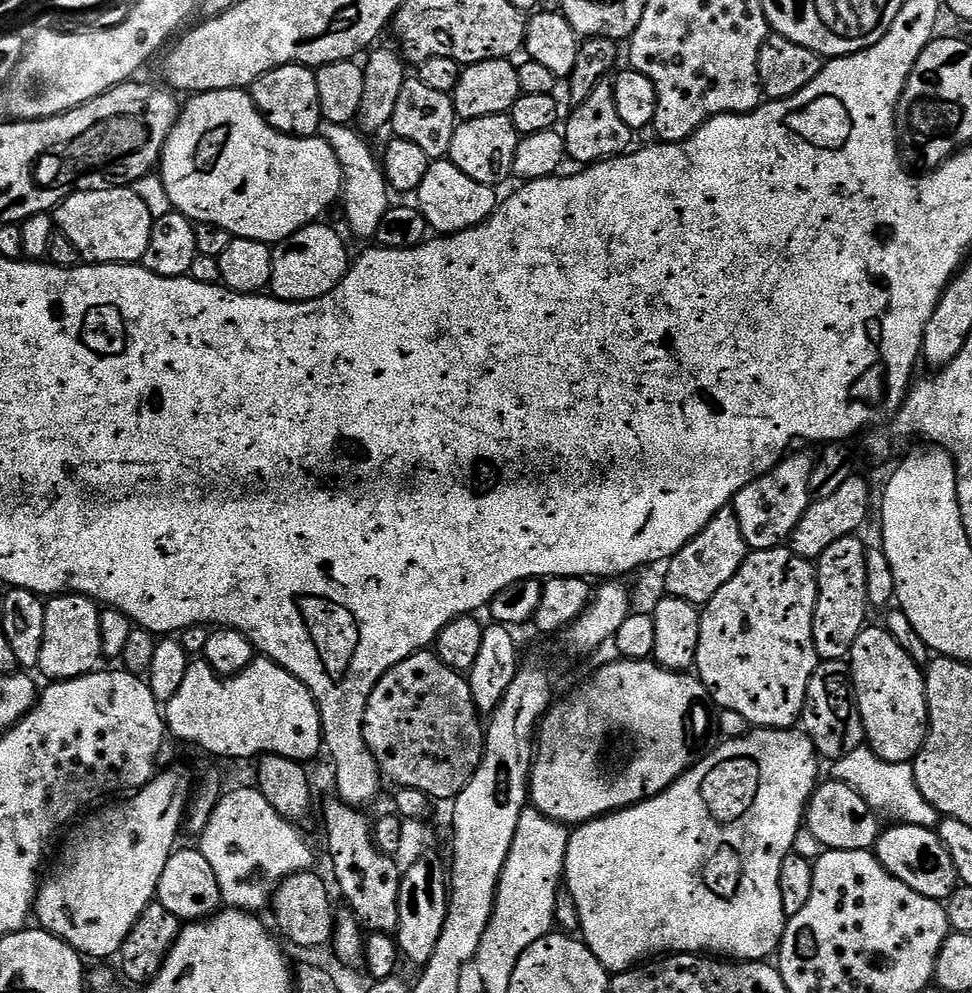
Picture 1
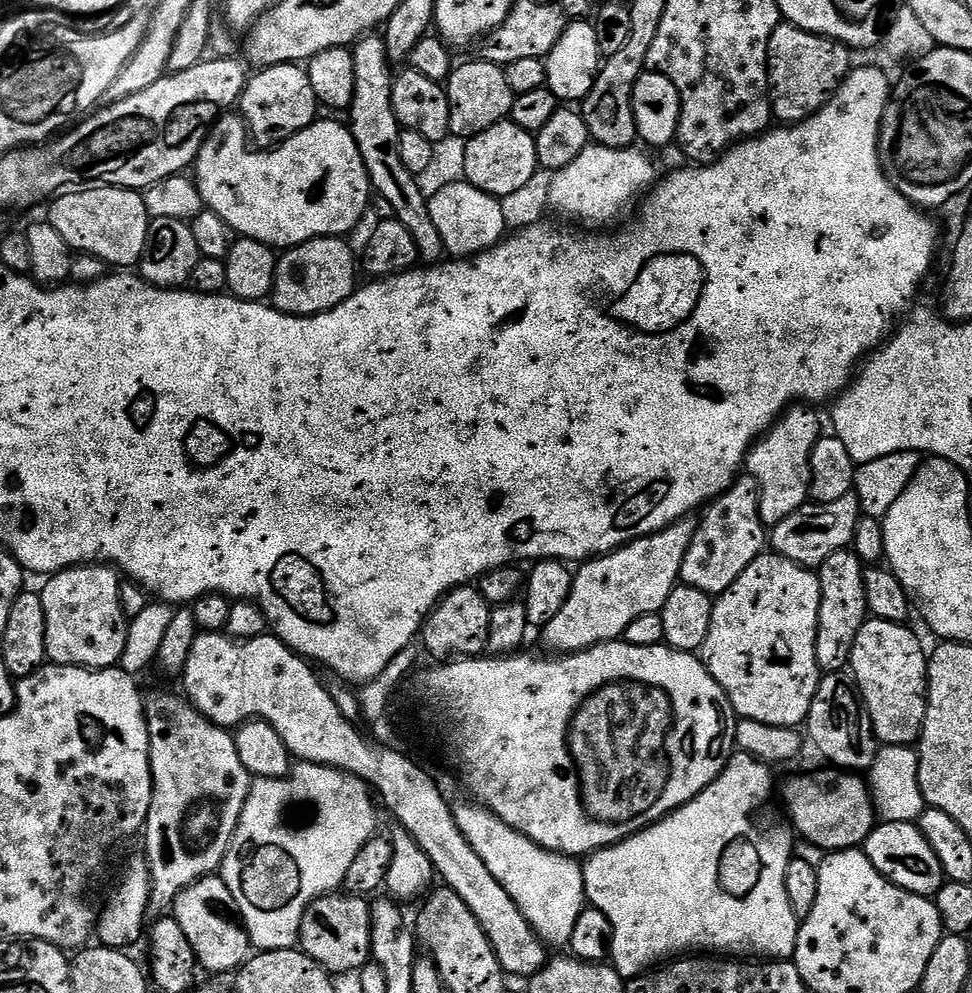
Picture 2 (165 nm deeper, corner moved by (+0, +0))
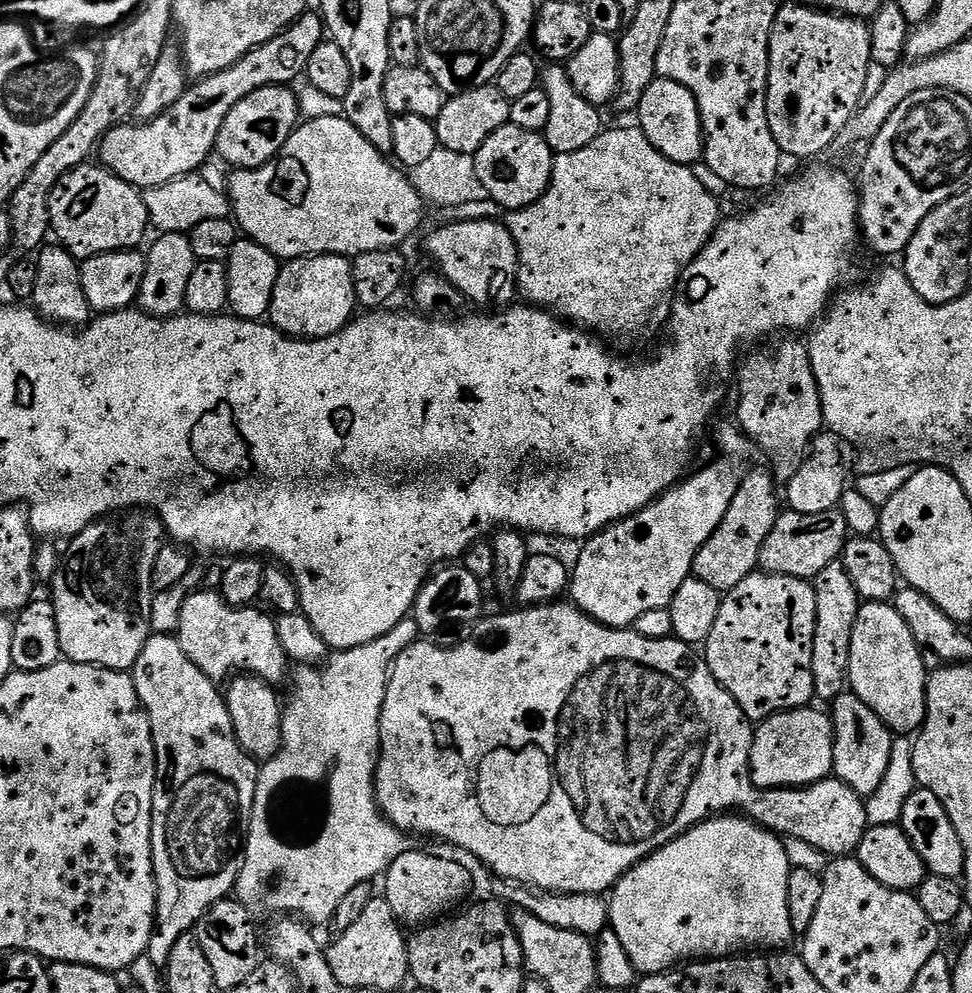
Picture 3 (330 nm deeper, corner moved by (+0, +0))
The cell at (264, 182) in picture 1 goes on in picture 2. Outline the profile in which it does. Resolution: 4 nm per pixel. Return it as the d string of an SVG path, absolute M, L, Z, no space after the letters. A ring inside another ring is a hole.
M233 114L221 115L220 119L208 129L208 136L202 142L202 146L196 155L196 163L194 165L194 179L196 189L200 191L200 197L204 199L204 206L207 211L218 214L218 218L222 218L222 222L226 222L232 227L232 231L237 237L245 240L257 240L263 244L267 244L273 250L287 250L298 246L302 242L310 242L319 236L338 236L347 237L348 231L359 222L364 216L364 211L368 208L368 195L373 195L374 189L372 181L366 174L366 166L362 162L362 154L358 154L358 146L352 137L352 129L347 123L339 124L336 120L317 119L315 124L311 124L306 130L302 130L298 134L294 134L288 140L276 145L271 150L251 150L248 152L248 144L250 148L250 137L248 129L239 115Z

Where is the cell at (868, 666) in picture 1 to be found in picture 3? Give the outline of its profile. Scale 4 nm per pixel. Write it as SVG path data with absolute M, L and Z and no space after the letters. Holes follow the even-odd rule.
M864 602L854 622L854 634L850 638L850 666L848 688L893 734L915 734L926 718L926 694L928 693L929 665L924 663L910 634L910 626L902 622L902 614L888 602Z

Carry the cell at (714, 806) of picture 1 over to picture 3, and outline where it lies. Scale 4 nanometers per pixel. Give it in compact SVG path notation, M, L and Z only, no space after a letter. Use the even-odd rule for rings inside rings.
M716 814L701 824L696 824L689 832L682 833L674 838L666 846L662 846L657 852L640 861L635 868L620 878L615 888L611 889L608 900L608 919L610 928L616 932L622 948L629 955L633 966L644 974L662 972L673 966L683 965L685 962L699 962L709 958L727 958L737 954L747 953L749 950L780 950L794 939L794 933L790 926L790 910L788 909L788 859L781 837L767 828L740 814Z

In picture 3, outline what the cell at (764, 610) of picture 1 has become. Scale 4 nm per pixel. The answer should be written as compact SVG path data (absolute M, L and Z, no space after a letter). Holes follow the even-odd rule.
M751 572L738 586L723 593L718 619L710 638L703 645L702 658L716 681L738 702L749 722L769 720L779 712L793 712L813 703L812 643L816 625L816 591L807 580L793 576L776 576L772 572Z

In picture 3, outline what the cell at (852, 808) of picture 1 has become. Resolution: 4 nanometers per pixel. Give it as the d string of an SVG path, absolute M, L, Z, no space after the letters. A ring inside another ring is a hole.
M571 602L524 606L519 610L521 612L508 612L505 616L497 618L497 626L505 628L504 644L498 645L497 648L483 648L480 644L460 644L457 648L439 648L436 644L427 644L427 639L421 638L406 650L402 650L402 654L398 654L398 658L392 663L392 670L388 674L386 698L380 715L380 758L376 765L375 778L376 802L380 806L380 811L387 816L395 828L400 828L403 832L409 834L415 834L417 837L419 837L418 835L433 836L436 840L445 840L446 843L453 844L454 847L461 848L462 851L469 852L472 856L477 856L482 863L489 864L498 875L512 880L508 882L519 882L521 885L531 886L544 894L607 893L615 888L616 883L630 869L635 868L640 861L657 852L662 846L666 846L674 838L678 838L684 832L689 832L694 825L701 824L703 820L709 819L713 814L728 814L733 810L743 814L752 823L767 828L769 832L776 833L781 838L785 836L802 838L802 842L810 842L810 846L818 846L818 850L822 850L830 858L848 858L859 849L862 838L870 827L868 823L868 806L865 797L860 796L854 790L850 790L850 786L846 786L841 780L835 778L820 780L816 784L809 784L806 788L758 788L756 786L756 783L752 781L751 763L747 759L740 760L740 756L744 756L744 758L751 757L753 725L744 717L744 712L738 706L738 702L734 702L732 695L716 681L714 674L709 670L708 664L703 658L697 653L696 656L692 653L695 651L691 647L685 646L681 640L675 638L655 640L654 638L642 638L634 630L608 628L594 618L590 618L582 609Z

